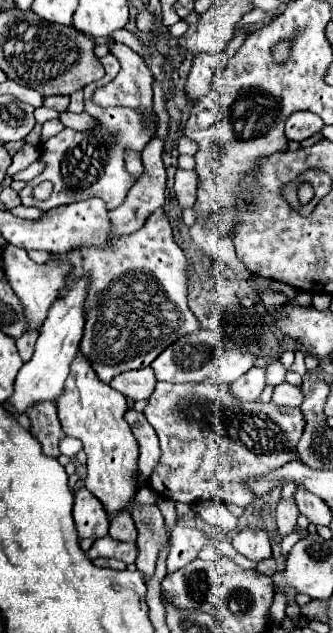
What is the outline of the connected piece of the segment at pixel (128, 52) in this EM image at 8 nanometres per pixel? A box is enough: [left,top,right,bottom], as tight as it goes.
[93,42,155,116]

